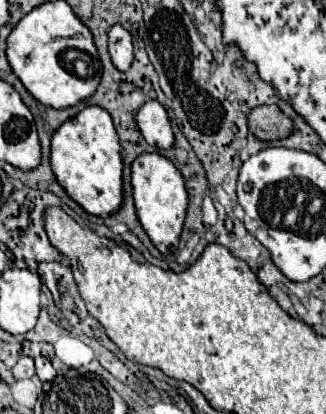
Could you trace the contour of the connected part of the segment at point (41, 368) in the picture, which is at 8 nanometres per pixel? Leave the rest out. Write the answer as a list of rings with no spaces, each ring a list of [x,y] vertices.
[[[35,357],[35,367],[37,367],[37,377],[43,383],[55,379],[55,369],[53,369],[53,365],[51,365],[51,361],[47,357]]]

